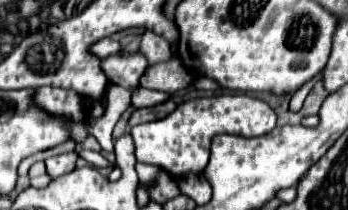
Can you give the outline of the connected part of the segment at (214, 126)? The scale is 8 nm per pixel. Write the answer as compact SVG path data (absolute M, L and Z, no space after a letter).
M220 95L220 97L204 97L204 99L192 99L176 107L174 113L170 113L164 119L142 123L132 127L132 137L136 143L136 159L148 165L156 165L174 177L182 177L186 173L202 173L204 167L208 165L210 157L210 141L214 135L220 133L230 133L230 135L240 135L240 137L258 137L266 135L276 127L276 113L270 109L270 105L262 99L248 97L248 95Z

